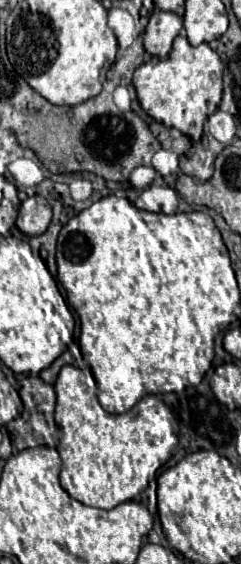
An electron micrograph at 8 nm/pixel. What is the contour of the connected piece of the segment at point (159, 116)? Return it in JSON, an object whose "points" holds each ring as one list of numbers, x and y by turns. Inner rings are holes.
{"points":[[178,35,166,59,152,59,134,71,138,103,154,121,176,127,192,141,200,141,206,119,218,109,222,99,222,69,218,53,206,43,192,47,186,37]]}

